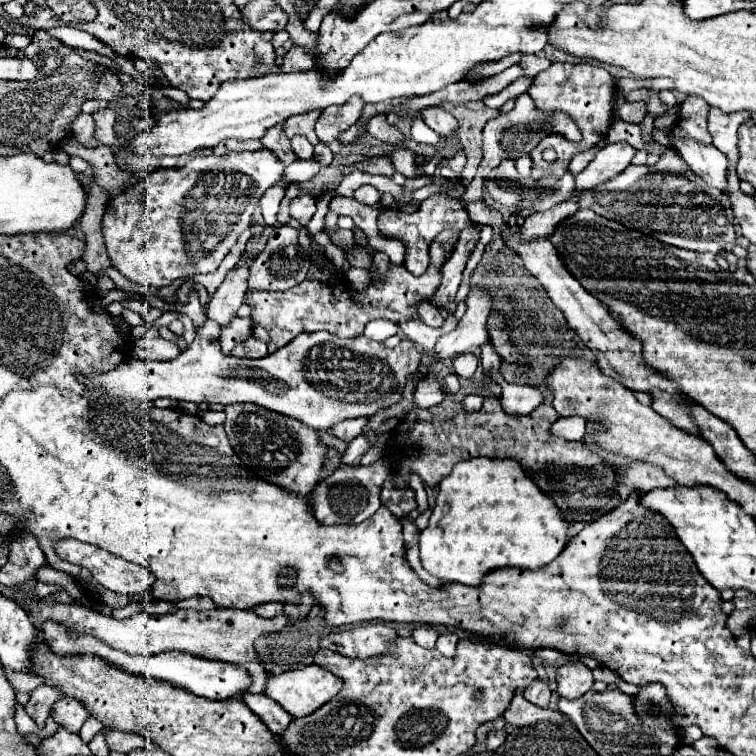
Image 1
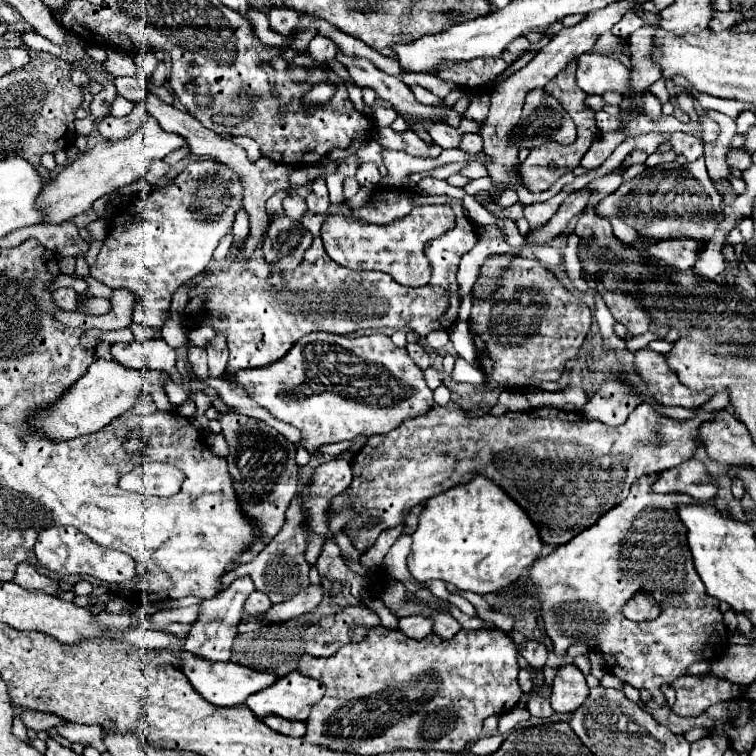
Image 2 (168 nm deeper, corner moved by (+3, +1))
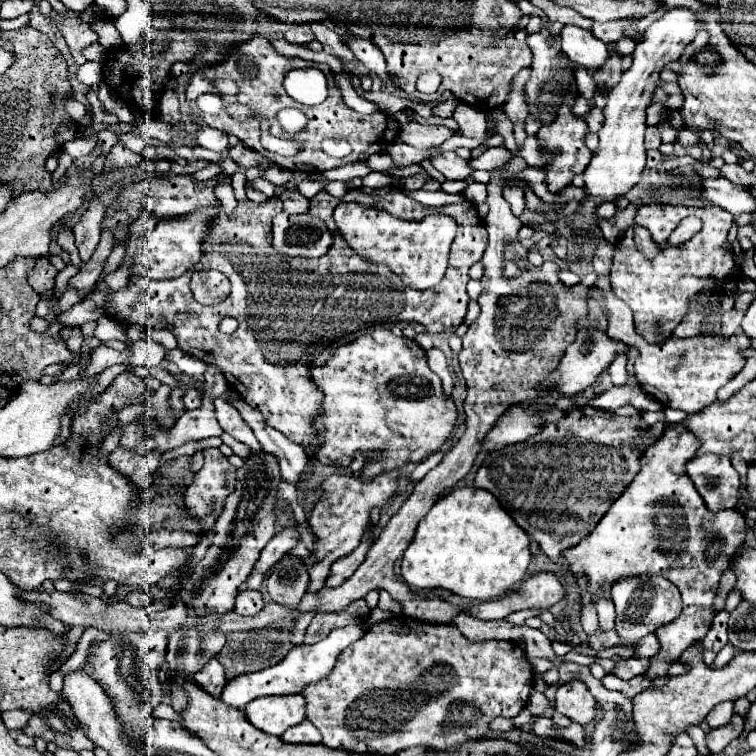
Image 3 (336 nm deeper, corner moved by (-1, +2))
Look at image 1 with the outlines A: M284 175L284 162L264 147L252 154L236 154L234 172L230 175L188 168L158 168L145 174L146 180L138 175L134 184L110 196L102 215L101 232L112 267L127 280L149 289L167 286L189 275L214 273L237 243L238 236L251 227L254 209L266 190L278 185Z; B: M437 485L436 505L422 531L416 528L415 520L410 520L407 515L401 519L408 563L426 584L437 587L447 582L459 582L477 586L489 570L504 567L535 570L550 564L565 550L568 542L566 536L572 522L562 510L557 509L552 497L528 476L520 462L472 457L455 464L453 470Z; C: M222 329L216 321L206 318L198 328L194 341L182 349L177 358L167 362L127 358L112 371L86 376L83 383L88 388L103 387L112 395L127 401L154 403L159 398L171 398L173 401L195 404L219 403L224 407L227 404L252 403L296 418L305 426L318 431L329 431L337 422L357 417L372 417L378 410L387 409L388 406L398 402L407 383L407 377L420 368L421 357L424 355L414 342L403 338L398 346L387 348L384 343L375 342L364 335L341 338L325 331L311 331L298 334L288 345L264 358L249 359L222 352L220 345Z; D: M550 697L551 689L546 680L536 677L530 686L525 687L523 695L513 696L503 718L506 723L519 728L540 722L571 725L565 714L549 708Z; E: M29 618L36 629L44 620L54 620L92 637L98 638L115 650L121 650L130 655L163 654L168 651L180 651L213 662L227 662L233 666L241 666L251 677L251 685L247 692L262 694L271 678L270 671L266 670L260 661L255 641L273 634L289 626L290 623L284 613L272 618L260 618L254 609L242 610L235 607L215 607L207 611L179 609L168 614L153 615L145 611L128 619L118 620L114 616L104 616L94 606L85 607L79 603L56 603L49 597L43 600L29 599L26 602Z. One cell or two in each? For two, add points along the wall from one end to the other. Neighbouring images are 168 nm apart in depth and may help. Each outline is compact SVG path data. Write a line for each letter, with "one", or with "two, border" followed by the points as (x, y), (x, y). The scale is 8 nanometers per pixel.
A: one
B: two, border (421, 531), (418, 544), (420, 563), (430, 573), (445, 582)
C: one
D: two, border (522, 695), (532, 703), (548, 708)
E: one

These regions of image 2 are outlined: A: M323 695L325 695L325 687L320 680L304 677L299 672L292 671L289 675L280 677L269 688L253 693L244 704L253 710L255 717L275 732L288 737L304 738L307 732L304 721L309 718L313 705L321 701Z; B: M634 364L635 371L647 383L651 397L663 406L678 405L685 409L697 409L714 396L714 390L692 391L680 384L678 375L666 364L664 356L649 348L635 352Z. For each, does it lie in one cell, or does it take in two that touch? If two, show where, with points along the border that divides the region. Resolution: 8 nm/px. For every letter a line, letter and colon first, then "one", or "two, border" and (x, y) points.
A: two, border (262, 720), (266, 716), (273, 715), (303, 722)
B: one

